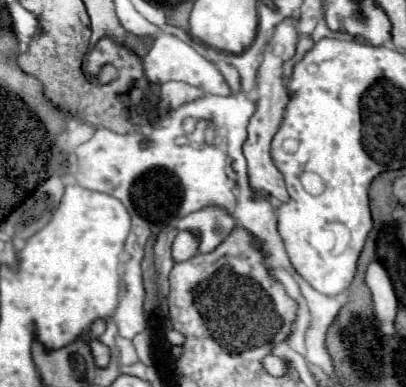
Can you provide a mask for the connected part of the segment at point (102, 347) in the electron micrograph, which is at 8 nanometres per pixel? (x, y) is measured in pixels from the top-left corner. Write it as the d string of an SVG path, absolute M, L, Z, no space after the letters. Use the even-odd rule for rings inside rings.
M92 338L90 340L90 352L92 352L92 358L94 358L98 368L108 368L112 354L110 354L110 348L106 344L102 344L98 338Z

